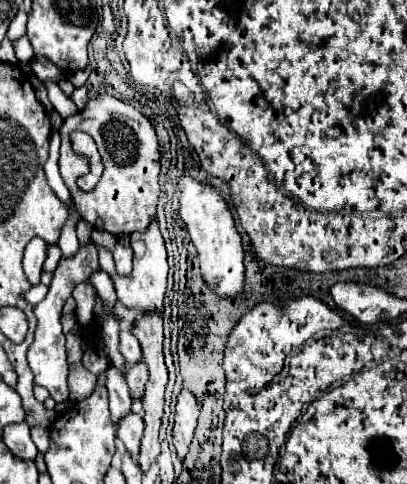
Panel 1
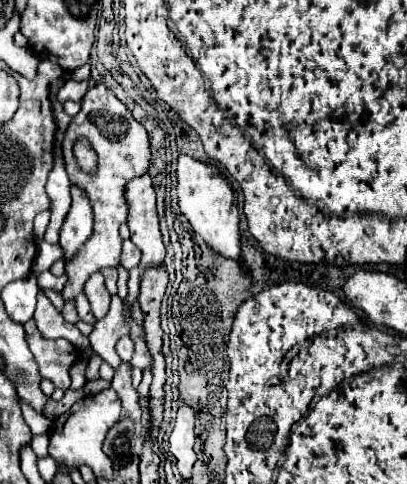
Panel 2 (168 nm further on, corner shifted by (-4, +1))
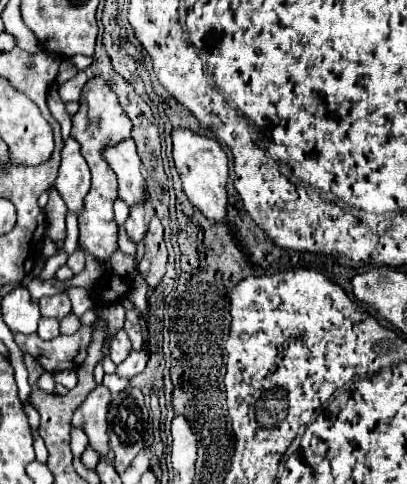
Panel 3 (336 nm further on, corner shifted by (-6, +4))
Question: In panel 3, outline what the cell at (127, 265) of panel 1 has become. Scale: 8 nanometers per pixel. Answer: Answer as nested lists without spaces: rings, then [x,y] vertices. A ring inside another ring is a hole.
[[[136,204],[136,206],[130,206],[130,214],[128,214],[128,220],[126,220],[126,232],[128,236],[138,242],[144,238],[146,234],[146,228],[148,228],[148,216],[142,208],[142,204]]]

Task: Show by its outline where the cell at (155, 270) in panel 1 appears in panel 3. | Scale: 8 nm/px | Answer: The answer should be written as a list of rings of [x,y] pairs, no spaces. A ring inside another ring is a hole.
[[[132,138],[118,142],[116,146],[104,148],[104,158],[118,178],[118,196],[128,204],[142,202],[146,196],[146,180],[142,176],[140,158],[136,154],[136,144]]]

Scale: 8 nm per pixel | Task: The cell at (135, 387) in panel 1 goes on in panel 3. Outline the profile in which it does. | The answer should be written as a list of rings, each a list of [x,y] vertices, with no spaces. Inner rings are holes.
[[[128,310],[128,312],[126,312],[124,330],[126,330],[126,334],[130,336],[132,348],[134,348],[134,350],[140,350],[144,338],[142,338],[142,328],[140,328],[140,320],[138,320],[138,312],[136,312],[136,310]]]

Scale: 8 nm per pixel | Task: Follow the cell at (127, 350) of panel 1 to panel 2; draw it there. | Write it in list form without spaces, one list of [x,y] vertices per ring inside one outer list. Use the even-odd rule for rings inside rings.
[[[122,337],[122,339],[118,341],[118,345],[116,345],[116,351],[118,351],[120,359],[122,359],[124,363],[128,363],[128,361],[132,359],[132,353],[134,353],[134,341],[132,341],[130,337]]]

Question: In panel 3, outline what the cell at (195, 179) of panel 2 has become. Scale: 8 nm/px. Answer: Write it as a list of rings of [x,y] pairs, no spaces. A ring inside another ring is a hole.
[[[190,128],[172,130],[174,142],[174,164],[182,180],[182,188],[188,200],[210,220],[220,222],[226,218],[226,182],[228,182],[228,158],[216,138],[200,136]]]

